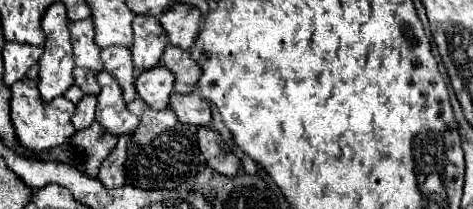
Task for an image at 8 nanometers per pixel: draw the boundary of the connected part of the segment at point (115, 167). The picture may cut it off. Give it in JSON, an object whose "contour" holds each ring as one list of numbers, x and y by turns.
{"contour":[[132,134,120,136,114,152,106,158,106,162,102,162,100,172,98,172,98,180,100,180,104,186,116,188,116,186,122,186,122,184,126,182,126,156,128,156,130,136,132,136]]}

